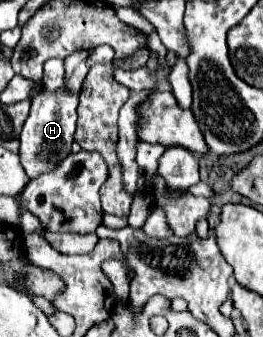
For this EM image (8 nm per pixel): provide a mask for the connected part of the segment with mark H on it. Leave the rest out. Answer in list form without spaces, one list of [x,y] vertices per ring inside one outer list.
[[[51,58],[45,62],[43,70],[44,91],[33,98],[31,110],[23,132],[21,132],[21,146],[19,146],[19,158],[25,168],[25,172],[31,178],[37,178],[41,174],[53,172],[71,152],[73,134],[75,134],[75,122],[78,114],[75,112],[79,104],[79,96],[65,92],[65,74],[63,74],[63,60]]]

